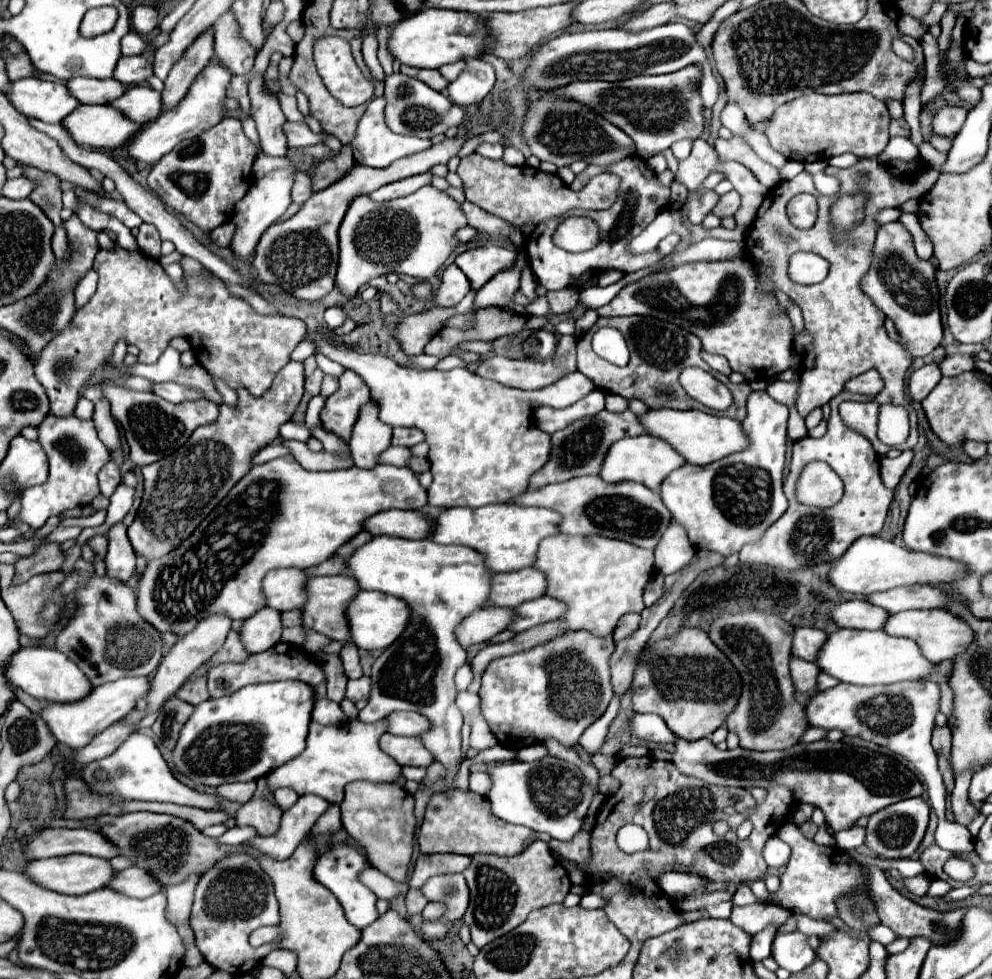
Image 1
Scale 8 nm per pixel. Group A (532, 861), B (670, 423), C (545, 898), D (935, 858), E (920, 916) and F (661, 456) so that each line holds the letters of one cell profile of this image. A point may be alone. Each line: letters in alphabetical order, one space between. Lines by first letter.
A C
B
D
E
F

